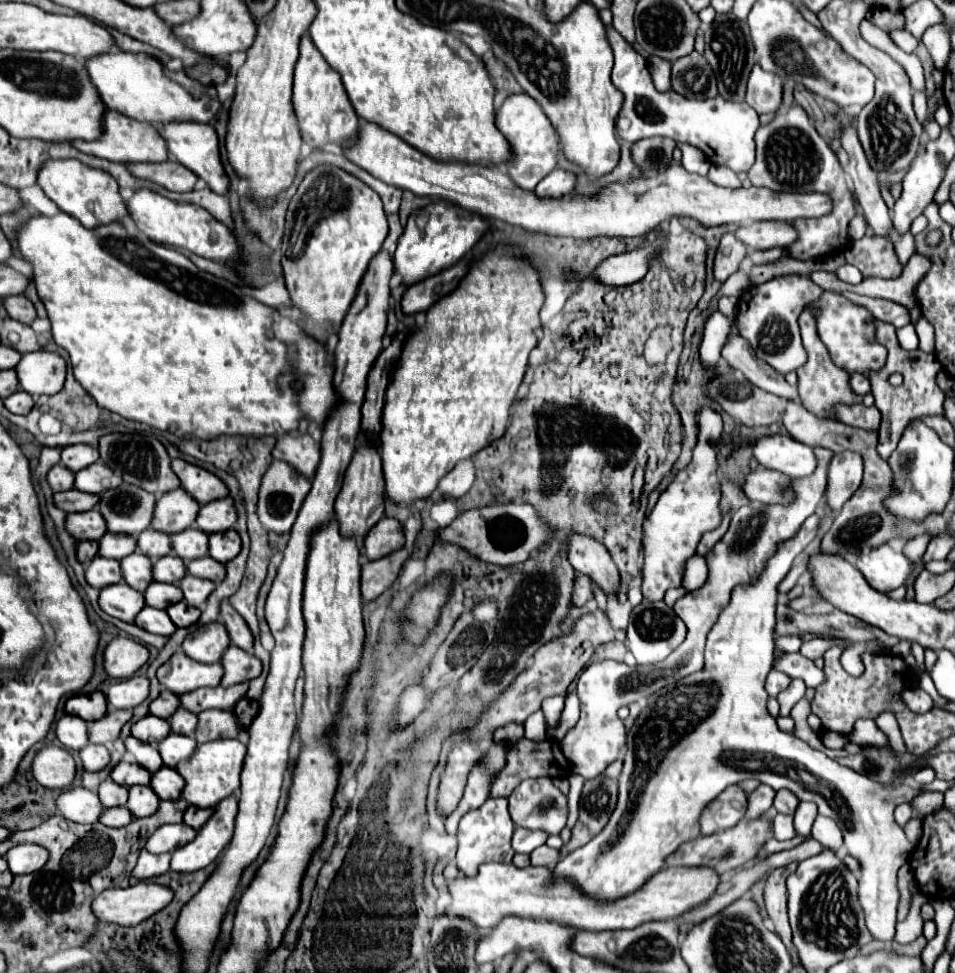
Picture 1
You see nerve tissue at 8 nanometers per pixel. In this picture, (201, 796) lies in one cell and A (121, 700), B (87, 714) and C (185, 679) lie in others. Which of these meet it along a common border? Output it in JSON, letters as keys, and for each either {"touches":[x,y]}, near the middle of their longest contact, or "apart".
{"A":"apart","B":"apart","C":"apart"}

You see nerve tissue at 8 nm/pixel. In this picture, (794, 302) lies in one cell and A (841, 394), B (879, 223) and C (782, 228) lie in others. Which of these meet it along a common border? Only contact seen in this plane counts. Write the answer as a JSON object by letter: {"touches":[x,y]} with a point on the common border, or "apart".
{"A":{"touches":[801,338]},"B":"apart","C":"apart"}

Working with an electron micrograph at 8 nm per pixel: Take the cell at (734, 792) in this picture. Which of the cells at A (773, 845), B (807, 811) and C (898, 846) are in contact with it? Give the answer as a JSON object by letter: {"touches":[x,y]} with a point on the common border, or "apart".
{"A":"apart","B":"apart","C":{"touches":[710,802]}}

